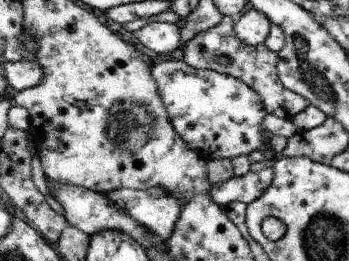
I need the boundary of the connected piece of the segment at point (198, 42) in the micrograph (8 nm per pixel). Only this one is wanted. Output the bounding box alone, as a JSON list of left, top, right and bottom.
[179,17,310,121]

